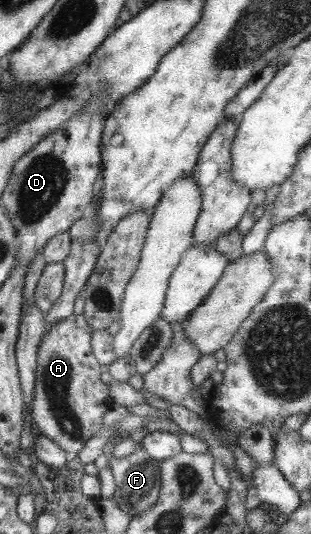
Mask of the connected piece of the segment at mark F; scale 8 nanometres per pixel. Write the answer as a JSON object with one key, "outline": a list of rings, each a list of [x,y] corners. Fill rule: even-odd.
{"outline":[[[143,441],[137,444],[136,451],[122,458],[112,457],[110,468],[116,483],[114,500],[119,504],[119,508],[128,513],[131,518],[149,510],[157,504],[162,487],[161,461],[153,458],[144,447]]]}

